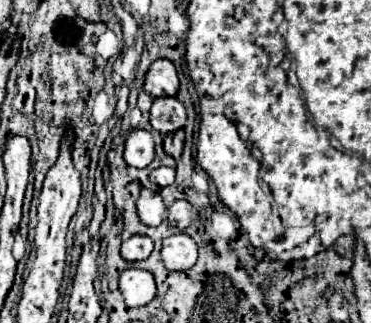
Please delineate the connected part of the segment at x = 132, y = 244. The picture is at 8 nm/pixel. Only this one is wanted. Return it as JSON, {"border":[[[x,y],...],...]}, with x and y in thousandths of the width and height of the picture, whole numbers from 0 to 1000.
{"border":[[[353,731],[326,755],[326,793],[348,811],[391,805],[412,774],[412,743],[402,731]]]}

